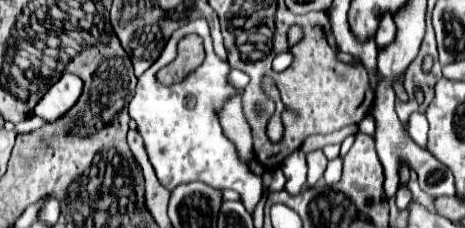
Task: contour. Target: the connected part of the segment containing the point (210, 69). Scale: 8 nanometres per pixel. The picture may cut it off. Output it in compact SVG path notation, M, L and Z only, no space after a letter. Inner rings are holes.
M203 18L193 20L181 26L169 38L165 50L161 52L161 58L139 78L137 94L133 96L133 104L131 104L133 108L129 114L137 122L137 128L145 140L147 154L155 172L159 174L159 182L167 190L173 190L179 184L195 182L195 180L205 182L213 188L231 188L241 194L241 202L249 212L253 212L255 204L263 194L261 176L253 174L249 162L241 160L233 142L225 138L225 132L221 130L221 122L217 122L217 106L221 106L221 102L225 102L229 94L239 94L239 90L229 84L227 78L229 72L231 72L229 62L221 60L213 50L207 20ZM187 34L199 34L203 38L207 58L183 82L165 86L157 80L157 72L177 58L177 44Z

